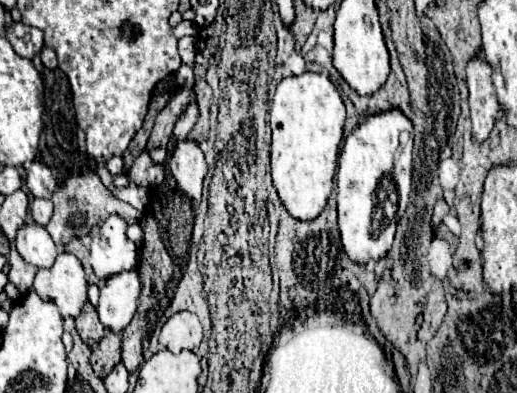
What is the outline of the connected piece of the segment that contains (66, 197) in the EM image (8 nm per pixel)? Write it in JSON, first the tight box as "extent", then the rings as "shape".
{"extent":[47,172,141,246],"shape":[[[87,172],[87,174],[75,174],[71,178],[65,180],[65,184],[61,188],[57,188],[57,192],[53,194],[53,204],[55,204],[55,214],[51,216],[49,224],[47,224],[47,232],[53,238],[53,242],[57,246],[67,244],[71,238],[83,238],[87,236],[99,222],[103,222],[107,216],[111,214],[119,214],[123,216],[129,224],[139,222],[141,212],[135,210],[133,206],[117,200],[99,180],[99,176],[95,172]]]}

